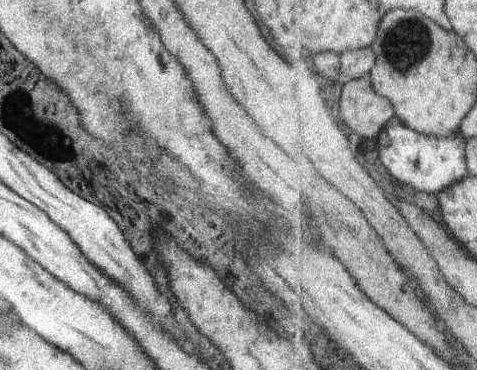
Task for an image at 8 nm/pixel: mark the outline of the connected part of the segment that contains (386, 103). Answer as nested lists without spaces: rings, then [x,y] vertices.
[[[370,77],[353,79],[347,86],[343,98],[343,118],[359,134],[378,139],[395,116],[398,116],[395,103],[378,92]]]

